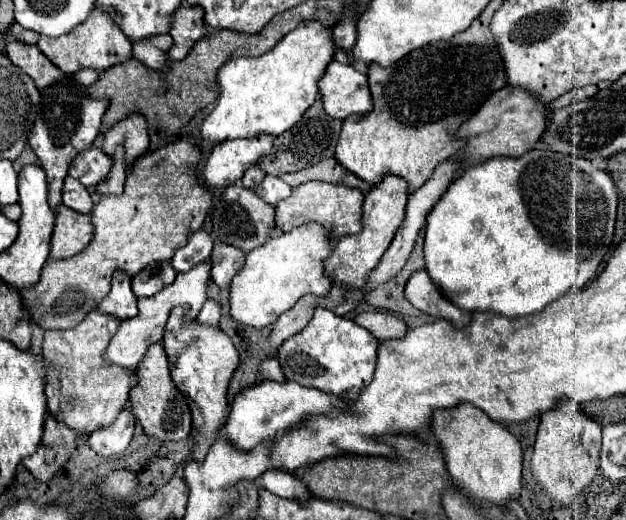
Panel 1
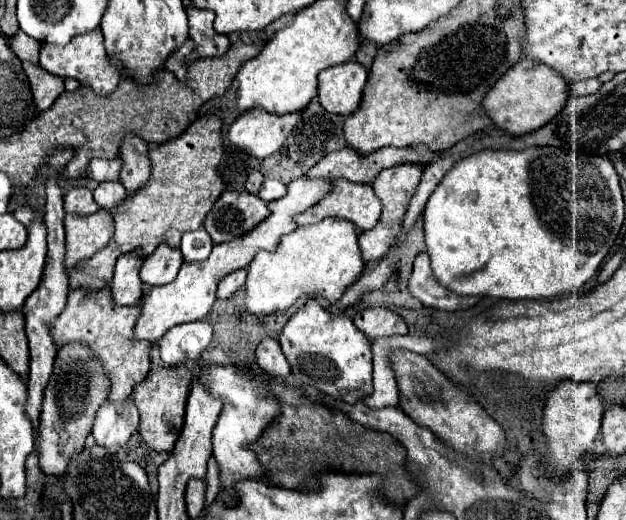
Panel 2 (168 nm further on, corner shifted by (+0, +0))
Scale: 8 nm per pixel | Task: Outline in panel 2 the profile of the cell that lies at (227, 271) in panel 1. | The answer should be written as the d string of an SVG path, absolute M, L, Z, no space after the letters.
M240 269L240 271L234 271L230 275L226 275L220 283L218 283L218 293L216 297L218 299L230 299L246 281L246 271Z

